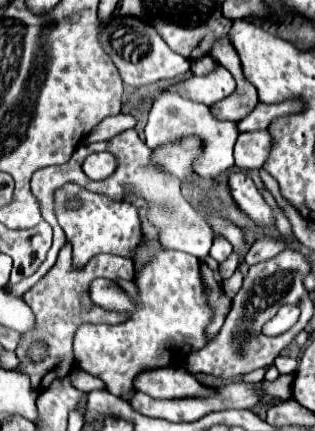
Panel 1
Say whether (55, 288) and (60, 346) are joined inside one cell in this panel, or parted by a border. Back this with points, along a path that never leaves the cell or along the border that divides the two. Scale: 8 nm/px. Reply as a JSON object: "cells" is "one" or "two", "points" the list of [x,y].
{"cells":"one","points":[[48,306],[49,338]]}

